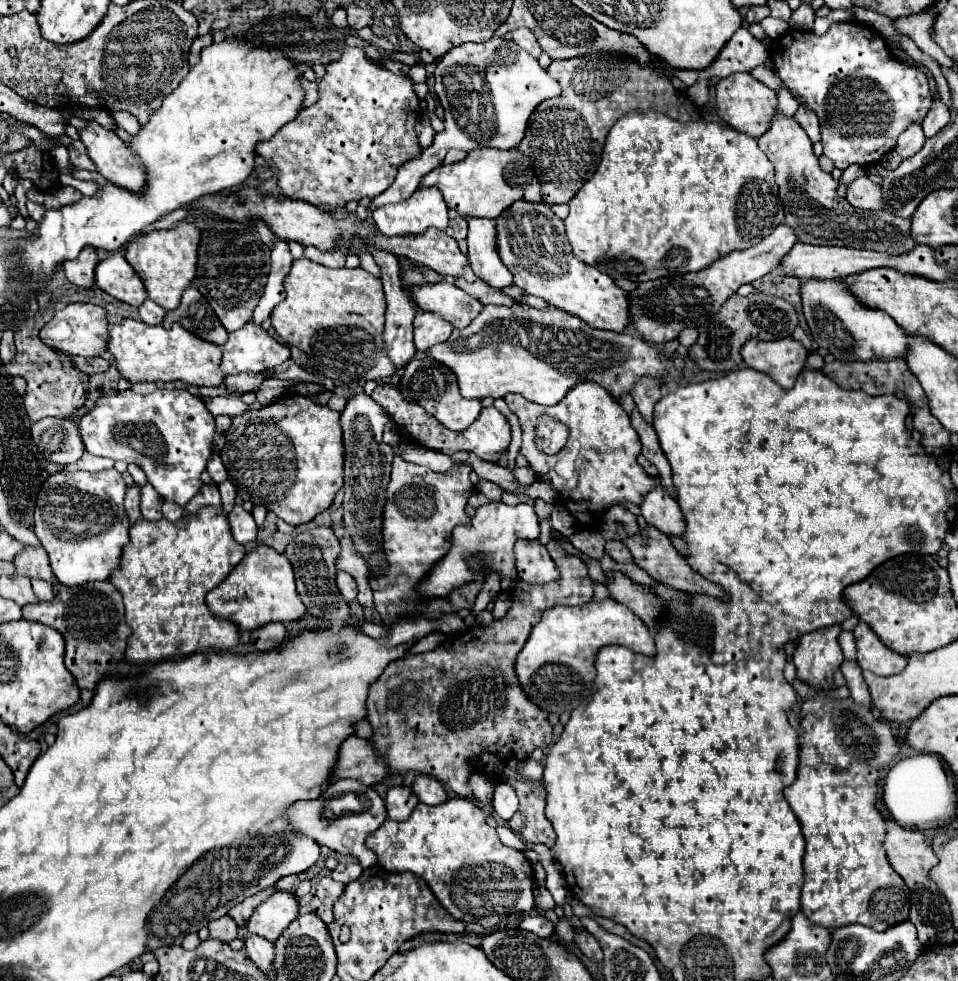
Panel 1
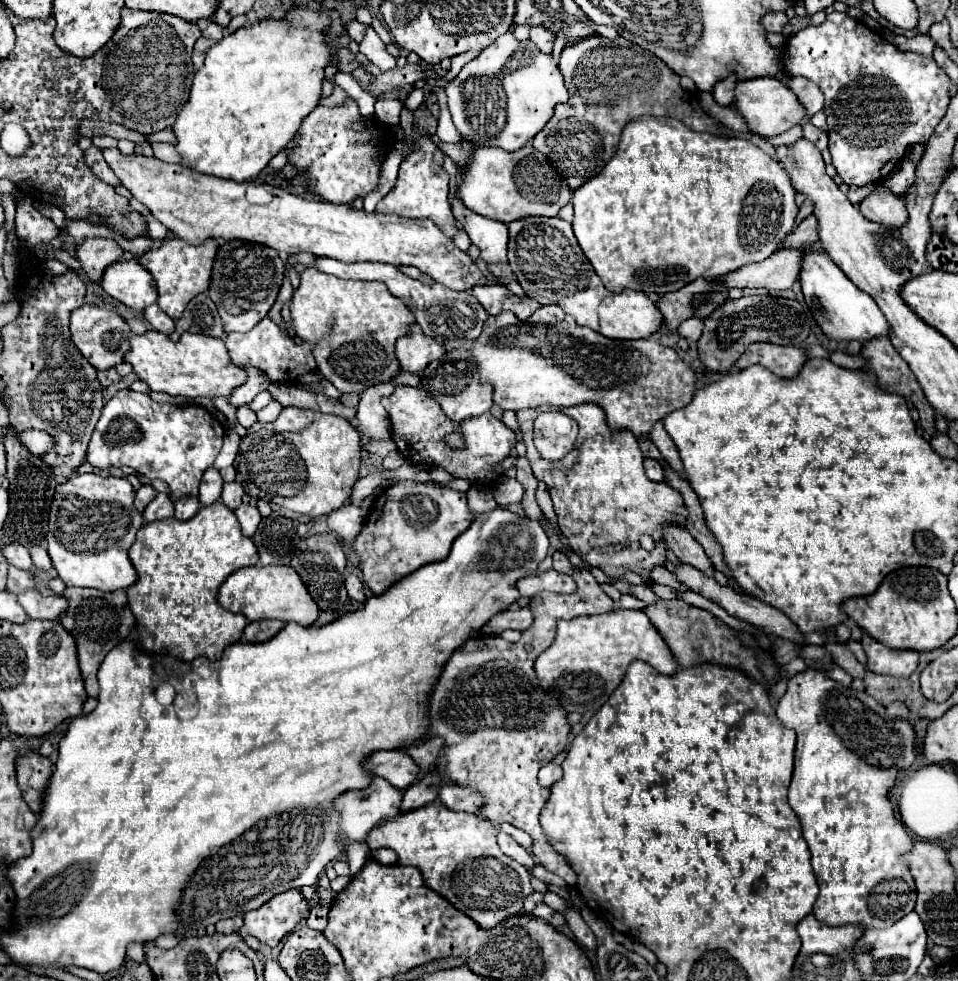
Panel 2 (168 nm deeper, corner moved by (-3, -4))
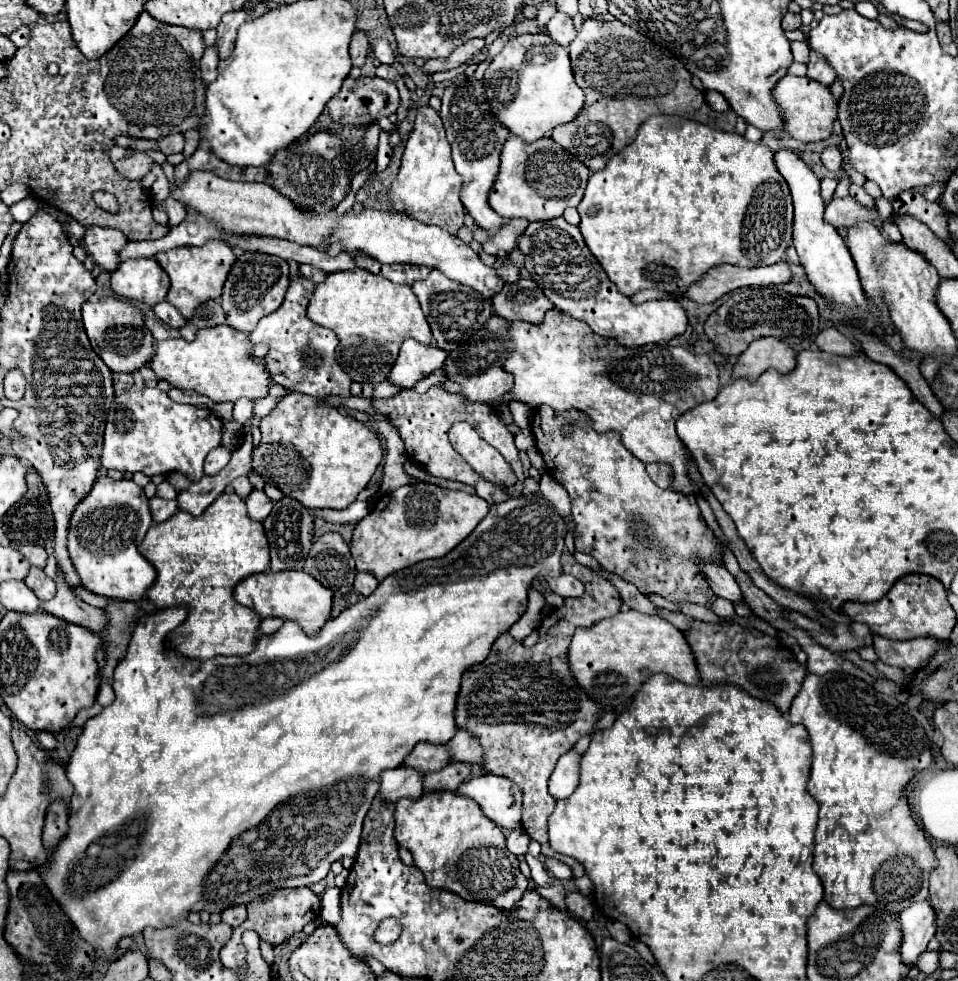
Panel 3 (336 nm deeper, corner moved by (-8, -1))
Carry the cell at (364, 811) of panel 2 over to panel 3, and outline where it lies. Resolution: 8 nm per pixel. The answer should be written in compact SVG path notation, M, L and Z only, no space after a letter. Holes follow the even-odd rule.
M406 768L384 770L380 774L378 796L382 802L396 802L402 798L420 798L422 796L422 776L408 772Z

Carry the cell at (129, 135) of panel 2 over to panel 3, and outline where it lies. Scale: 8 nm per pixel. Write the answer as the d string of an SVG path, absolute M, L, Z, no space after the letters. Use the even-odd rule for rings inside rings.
M168 134L162 140L156 140L154 144L160 148L160 152L164 152L168 156L168 154L174 154L174 152L182 152L184 138L182 138L182 134Z

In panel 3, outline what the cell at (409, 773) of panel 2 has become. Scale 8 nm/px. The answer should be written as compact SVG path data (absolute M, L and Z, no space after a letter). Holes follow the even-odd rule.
M420 742L412 748L412 752L404 758L402 766L414 768L420 774L436 772L448 764L448 752L444 746L434 746L428 742Z

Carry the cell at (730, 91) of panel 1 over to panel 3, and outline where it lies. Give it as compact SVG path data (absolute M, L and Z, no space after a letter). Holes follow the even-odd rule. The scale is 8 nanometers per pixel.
M782 76L778 84L772 90L772 98L780 108L782 122L784 122L784 132L790 134L796 140L802 142L816 142L824 140L832 134L832 122L836 120L836 100L830 94L830 88L824 88L822 84L816 84L808 78L798 78L798 76Z

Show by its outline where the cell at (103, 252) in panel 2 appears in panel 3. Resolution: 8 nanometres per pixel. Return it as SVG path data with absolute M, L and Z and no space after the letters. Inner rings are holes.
M88 226L82 238L82 246L86 252L94 258L94 262L114 272L120 264L120 250L128 244L128 238L114 228L100 228L100 226Z

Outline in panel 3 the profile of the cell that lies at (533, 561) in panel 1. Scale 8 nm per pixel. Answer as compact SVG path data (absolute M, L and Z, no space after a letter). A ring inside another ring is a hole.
M560 574L552 580L548 580L548 588L552 592L560 594L562 598L578 598L584 594L584 584L570 574Z

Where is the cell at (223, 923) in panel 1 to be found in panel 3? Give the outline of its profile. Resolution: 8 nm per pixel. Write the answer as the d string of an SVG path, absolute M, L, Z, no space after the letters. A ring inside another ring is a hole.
M236 906L236 908L228 908L222 912L222 922L236 928L246 920L246 906Z

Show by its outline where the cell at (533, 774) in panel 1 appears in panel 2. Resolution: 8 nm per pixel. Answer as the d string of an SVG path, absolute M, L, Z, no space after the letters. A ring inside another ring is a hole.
M549 763L549 765L545 765L541 771L539 771L539 783L543 785L543 787L551 787L555 781L559 781L563 777L563 771L561 771L561 767L559 765L555 765L555 763Z

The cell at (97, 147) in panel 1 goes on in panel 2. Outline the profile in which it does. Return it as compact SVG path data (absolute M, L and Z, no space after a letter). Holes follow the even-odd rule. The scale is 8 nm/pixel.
M103 149L103 157L133 197L147 205L155 219L187 243L199 245L205 239L245 239L249 243L267 245L285 255L307 251L343 263L383 261L395 267L415 265L419 271L431 275L453 291L469 291L479 283L487 283L471 257L463 253L453 239L445 237L429 219L411 221L397 215L367 213L353 205L307 201L265 183L235 183L213 175L199 175L189 167L171 165L155 157L125 157L117 149Z

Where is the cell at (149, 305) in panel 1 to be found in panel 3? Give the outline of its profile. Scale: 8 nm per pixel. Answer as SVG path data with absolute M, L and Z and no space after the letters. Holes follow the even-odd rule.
M158 302L154 308L154 314L164 322L164 324L168 324L170 328L182 328L184 324L186 324L186 320L182 318L182 314L170 304L170 302Z

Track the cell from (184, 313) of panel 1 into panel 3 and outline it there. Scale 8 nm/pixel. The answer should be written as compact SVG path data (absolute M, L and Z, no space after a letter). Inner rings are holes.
M220 298L208 300L204 304L200 304L194 312L194 316L186 322L186 326L180 328L180 334L184 340L192 340L196 330L200 328L210 328L210 326L220 326L226 322L226 314L220 306Z

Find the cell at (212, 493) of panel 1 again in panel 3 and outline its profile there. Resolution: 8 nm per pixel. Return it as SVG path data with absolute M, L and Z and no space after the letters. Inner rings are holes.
M220 446L220 448L214 448L208 456L206 456L206 462L204 462L204 472L208 476L214 476L218 474L226 464L230 462L230 450Z

